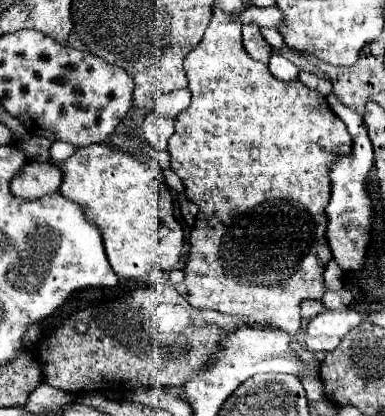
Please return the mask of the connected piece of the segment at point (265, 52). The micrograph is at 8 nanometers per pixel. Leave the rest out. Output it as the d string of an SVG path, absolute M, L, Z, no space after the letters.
M244 26L244 30L242 30L242 42L244 42L246 52L254 60L258 60L262 64L270 62L270 56L274 54L274 48L264 40L264 36L260 34L258 26Z

